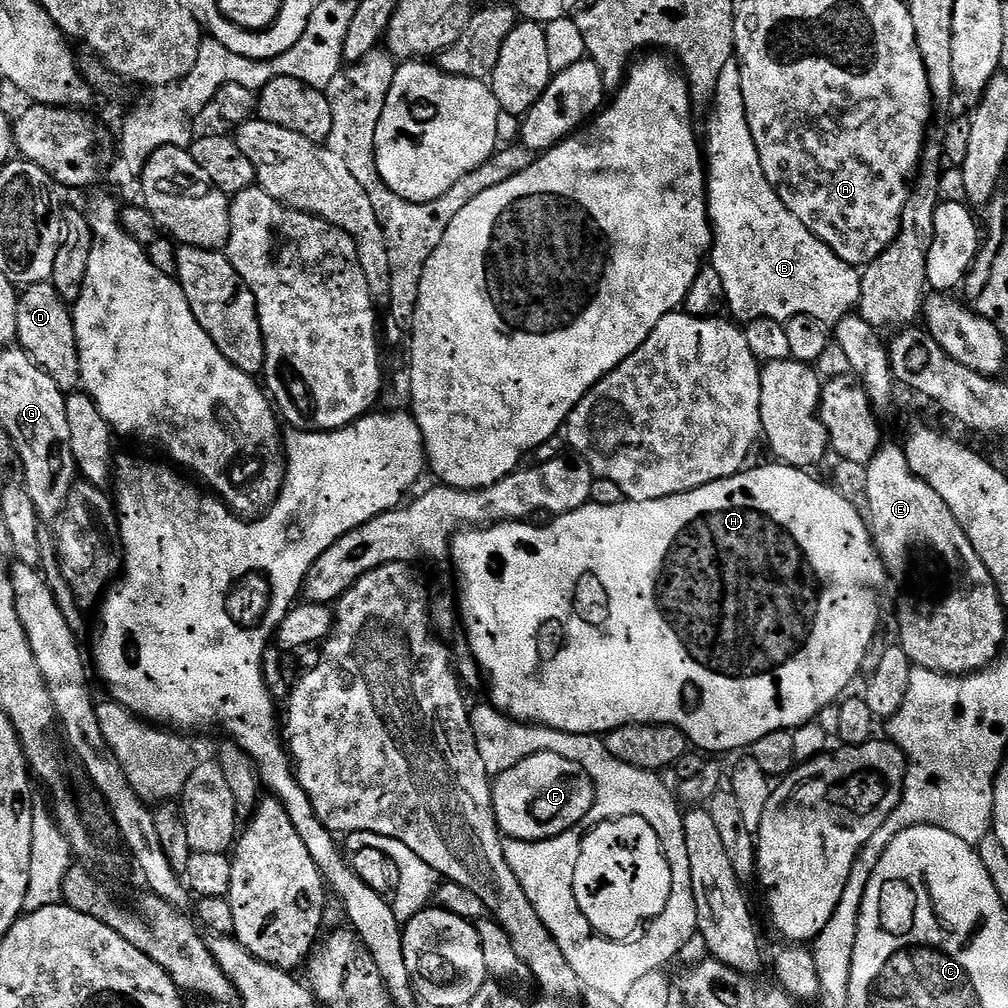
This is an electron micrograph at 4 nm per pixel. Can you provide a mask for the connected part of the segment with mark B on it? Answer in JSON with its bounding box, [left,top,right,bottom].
[702,58,861,326]

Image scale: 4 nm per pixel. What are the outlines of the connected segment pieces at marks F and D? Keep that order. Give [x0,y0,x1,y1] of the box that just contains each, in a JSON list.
[[492,751,595,840],[16,283,81,394]]

